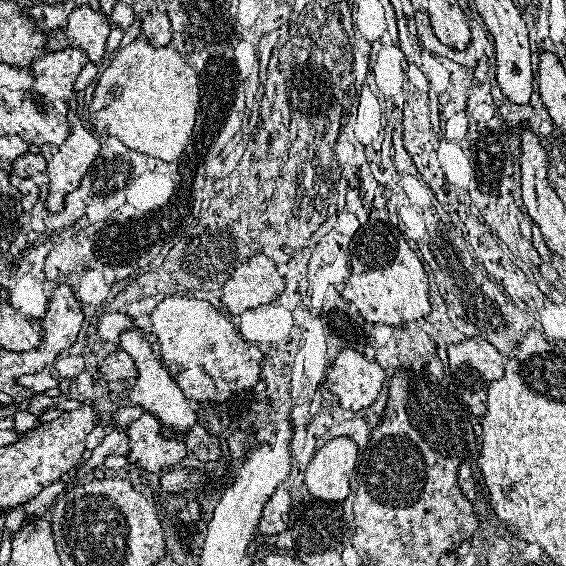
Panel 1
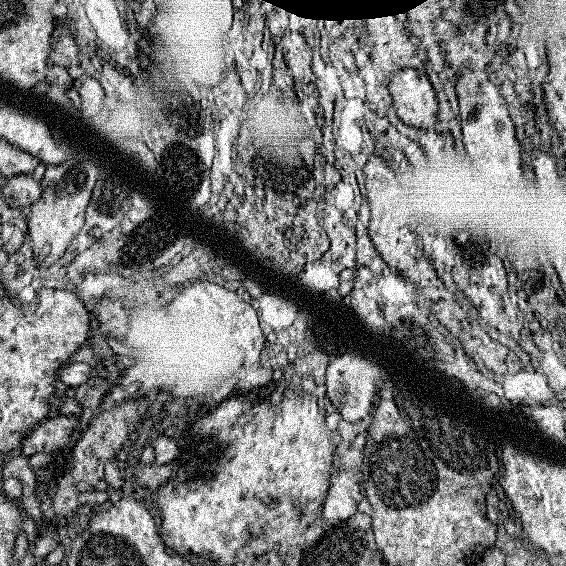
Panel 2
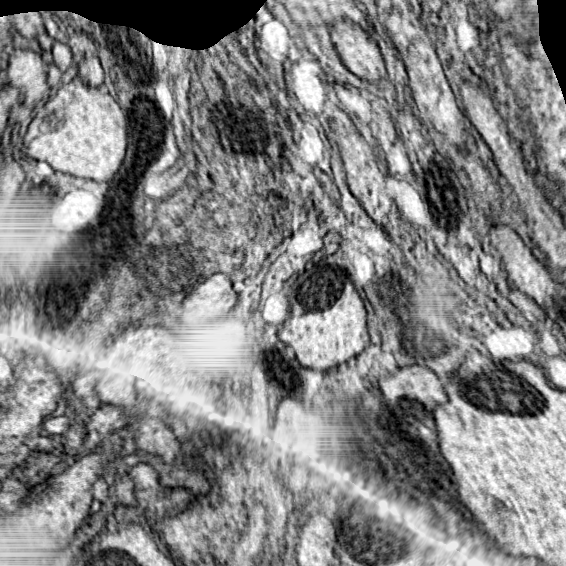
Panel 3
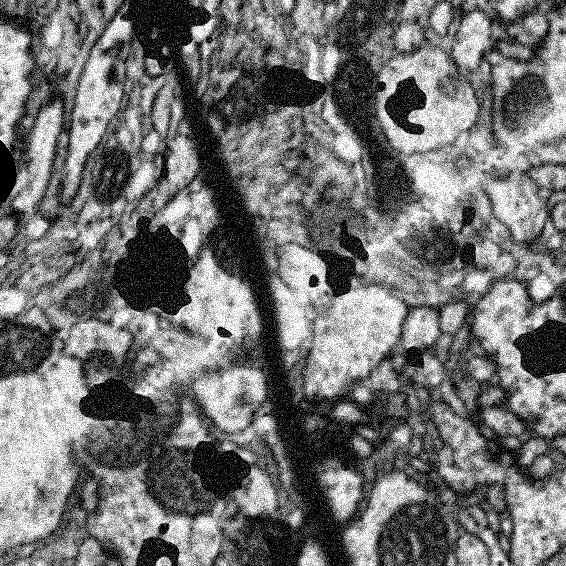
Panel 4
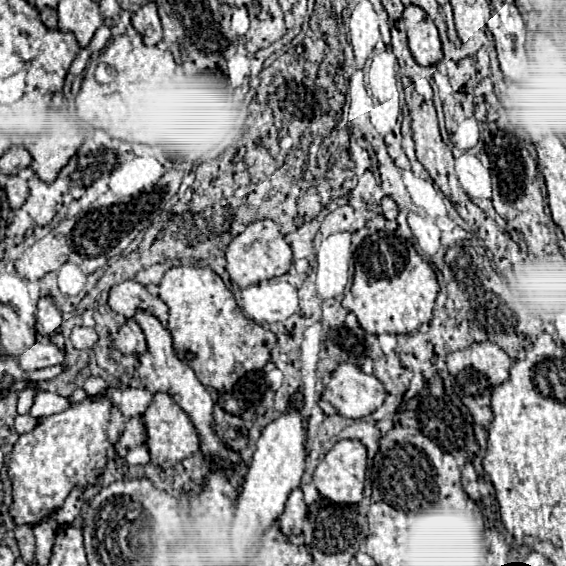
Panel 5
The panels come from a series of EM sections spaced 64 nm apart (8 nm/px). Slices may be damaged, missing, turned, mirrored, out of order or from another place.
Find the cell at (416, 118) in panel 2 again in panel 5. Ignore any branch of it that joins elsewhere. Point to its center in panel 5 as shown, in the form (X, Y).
(424, 40)

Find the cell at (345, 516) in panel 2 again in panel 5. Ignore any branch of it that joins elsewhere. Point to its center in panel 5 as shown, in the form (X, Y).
(341, 477)

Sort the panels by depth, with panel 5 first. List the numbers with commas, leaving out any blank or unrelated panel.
5, 1, 3, 4, 2

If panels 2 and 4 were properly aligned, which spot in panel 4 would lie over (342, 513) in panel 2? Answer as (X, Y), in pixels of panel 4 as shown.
(257, 510)

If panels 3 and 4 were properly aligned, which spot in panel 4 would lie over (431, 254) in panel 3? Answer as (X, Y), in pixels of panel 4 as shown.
(124, 226)

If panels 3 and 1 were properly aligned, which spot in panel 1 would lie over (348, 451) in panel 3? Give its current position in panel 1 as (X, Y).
(406, 398)

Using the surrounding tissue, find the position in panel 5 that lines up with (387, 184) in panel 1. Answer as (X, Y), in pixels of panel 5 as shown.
(400, 196)

